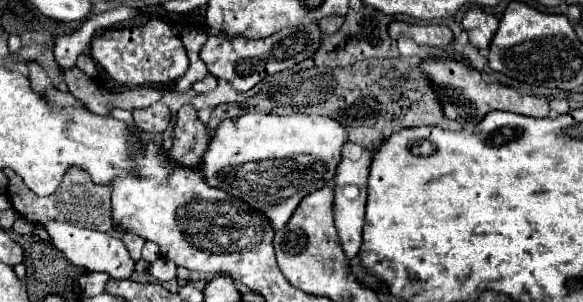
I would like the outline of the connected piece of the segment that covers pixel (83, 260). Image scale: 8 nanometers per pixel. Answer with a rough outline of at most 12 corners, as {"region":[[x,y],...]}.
{"region":[[49,220],[49,242],[75,266],[129,278],[119,238]]}

